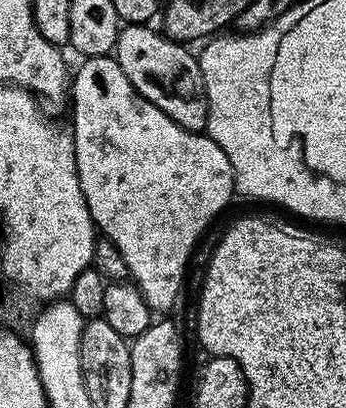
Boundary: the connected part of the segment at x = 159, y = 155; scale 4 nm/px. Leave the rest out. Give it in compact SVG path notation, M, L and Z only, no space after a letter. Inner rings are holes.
M92 55L82 60L79 72L74 72L69 83L69 104L71 103L71 123L73 128L73 138L75 141L75 160L77 161L77 173L81 181L81 189L85 193L85 201L89 205L91 220L95 222L96 228L101 232L102 238L108 239L113 245L117 245L117 253L125 259L128 266L128 273L139 292L145 297L145 301L151 306L152 312L171 313L175 307L175 302L179 299L179 290L183 287L183 278L187 275L187 262L191 259L191 254L195 251L195 246L199 243L199 238L207 231L207 226L222 213L230 201L231 195L236 194L235 174L229 165L229 157L225 157L223 150L217 146L210 135L198 131L186 131L177 121L165 117L153 101L145 101L141 93L129 85L129 77L125 77L121 65L111 55Z

